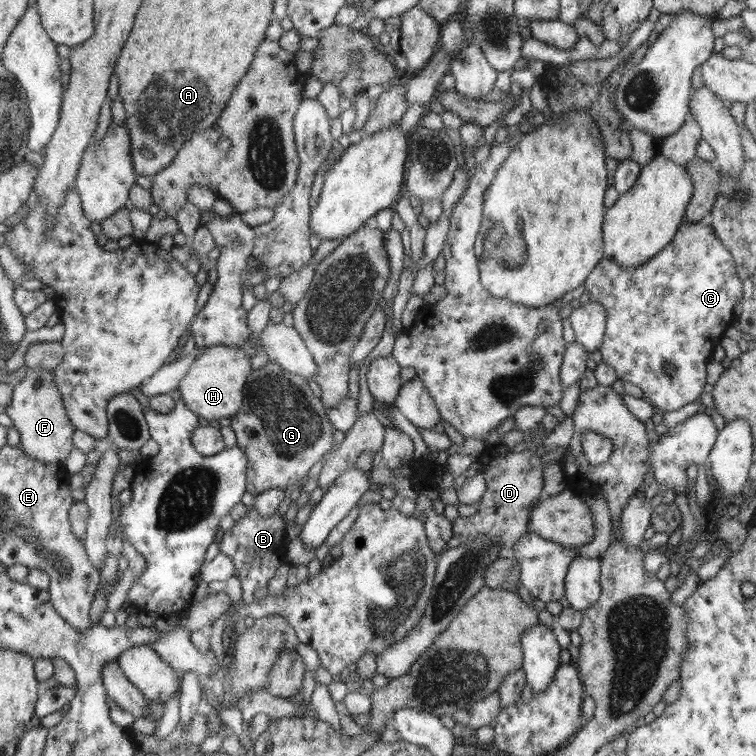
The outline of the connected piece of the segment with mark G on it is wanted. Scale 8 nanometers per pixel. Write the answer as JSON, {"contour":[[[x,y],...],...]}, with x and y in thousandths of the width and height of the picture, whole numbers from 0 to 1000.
{"contour":[[[354,479],[328,497],[319,538],[306,556],[303,563],[312,574],[313,590],[327,607],[325,651],[337,656],[358,646],[376,648],[380,642],[390,643],[415,614],[429,610],[444,590],[440,582],[444,566],[434,556],[433,540],[425,528],[413,520],[399,497],[380,492],[364,480]]]}

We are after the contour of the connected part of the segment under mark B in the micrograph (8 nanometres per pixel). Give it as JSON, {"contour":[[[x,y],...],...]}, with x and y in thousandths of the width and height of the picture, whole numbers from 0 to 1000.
{"contour":[[[328,668],[325,683],[311,688],[307,698],[288,712],[290,728],[308,741],[308,762],[312,762],[320,774],[321,802],[354,787],[354,769],[377,743],[377,694],[378,685],[369,676],[348,684],[336,668]]]}

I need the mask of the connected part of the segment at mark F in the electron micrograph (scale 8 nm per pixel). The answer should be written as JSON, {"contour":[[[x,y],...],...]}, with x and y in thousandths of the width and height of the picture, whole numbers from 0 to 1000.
{"contour":[[[38,487],[32,503],[17,512],[16,530],[7,541],[17,556],[19,565],[24,567],[26,593],[33,603],[57,612],[79,615],[93,603],[98,594],[97,566],[87,548],[82,522],[77,513],[71,513],[69,491],[61,487]]]}

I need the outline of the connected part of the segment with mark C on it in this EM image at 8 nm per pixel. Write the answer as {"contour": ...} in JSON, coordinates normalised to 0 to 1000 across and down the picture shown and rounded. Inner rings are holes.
{"contour":[[[905,291],[897,300],[892,315],[878,328],[869,337],[865,337],[862,343],[843,353],[824,353],[817,345],[812,345],[812,343],[799,337],[771,373],[771,377],[780,386],[782,398],[791,399],[802,410],[803,426],[799,452],[794,458],[794,468],[796,468],[796,479],[804,481],[812,489],[816,501],[833,505],[847,513],[851,519],[851,526],[862,533],[868,544],[870,542],[876,546],[889,545],[889,542],[897,542],[906,534],[913,534],[913,532],[934,528],[931,511],[935,508],[935,481],[943,474],[943,464],[952,456],[960,437],[968,431],[971,422],[974,422],[971,406],[976,399],[981,399],[983,392],[983,378],[976,360],[974,360],[972,344],[968,341],[966,332],[947,312],[940,299],[933,299],[929,295],[911,295]],[[881,479],[889,479],[894,484],[892,496],[884,497],[878,493]]]}

